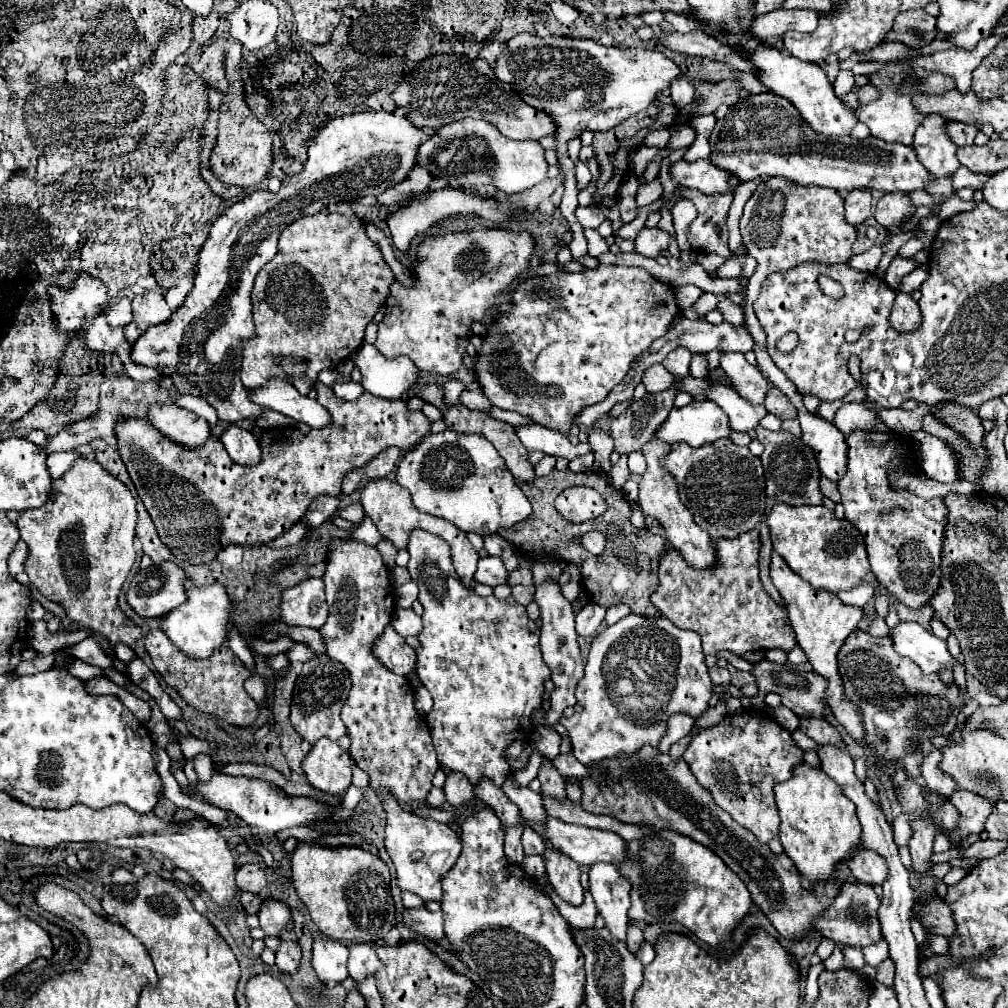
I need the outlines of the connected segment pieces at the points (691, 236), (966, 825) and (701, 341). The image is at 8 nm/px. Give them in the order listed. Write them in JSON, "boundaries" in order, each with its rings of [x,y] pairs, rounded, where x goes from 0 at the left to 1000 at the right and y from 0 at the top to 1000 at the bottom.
{"boundaries":[[[[677,184],[671,186],[667,199],[657,199],[657,205],[669,205],[675,197],[685,197],[690,207],[692,215],[683,225],[683,239],[690,251],[710,251],[718,257],[726,255],[722,247],[722,225],[720,215],[728,191],[688,191],[688,188],[681,188]]],[[[946,785],[940,795],[952,805],[952,813],[946,824],[935,824],[940,834],[944,834],[944,838],[950,838],[956,830],[964,828],[964,826],[972,826],[982,805],[984,799],[982,795],[976,795],[970,789],[964,789],[960,785]]],[[[673,314],[673,318],[669,320],[669,326],[665,326],[665,330],[661,330],[661,334],[649,338],[649,342],[641,350],[637,350],[637,354],[633,354],[633,358],[629,360],[629,364],[633,366],[633,370],[639,370],[649,360],[655,360],[671,344],[679,344],[685,350],[700,350],[700,348],[708,348],[708,346],[724,346],[724,348],[740,350],[740,348],[746,346],[746,332],[738,324],[726,322],[722,318],[716,318],[714,322],[706,322],[700,316],[685,318],[681,314]]]]}

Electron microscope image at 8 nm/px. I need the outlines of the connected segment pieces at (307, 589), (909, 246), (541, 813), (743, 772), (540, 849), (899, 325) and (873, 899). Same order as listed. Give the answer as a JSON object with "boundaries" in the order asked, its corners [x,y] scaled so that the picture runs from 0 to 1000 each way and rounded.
{"boundaries":[[[[302,574],[278,588],[278,616],[284,620],[304,620],[317,624],[325,614],[319,574]]],[[[905,236],[901,238],[897,243],[895,243],[891,249],[891,253],[897,256],[905,256],[911,249],[915,248],[916,242],[910,236]]],[[[510,769],[502,771],[502,775],[498,779],[498,785],[506,791],[508,797],[512,797],[516,801],[516,805],[518,805],[518,809],[522,813],[538,818],[538,814],[542,813],[542,805],[538,803],[538,791],[536,791],[536,787],[530,787],[524,781],[512,779]]],[[[738,703],[720,709],[710,721],[694,725],[677,751],[692,777],[704,783],[710,799],[724,807],[736,820],[744,822],[752,834],[762,836],[772,828],[774,818],[766,781],[768,777],[786,771],[786,763],[796,757],[796,749],[786,727],[772,719],[764,707]]],[[[521,820],[518,827],[518,839],[521,849],[539,847],[541,844],[537,830],[526,820]]],[[[891,289],[885,311],[883,311],[883,322],[889,328],[899,330],[899,328],[909,328],[913,320],[915,320],[915,311],[911,301],[905,297],[903,291]]],[[[837,874],[831,888],[823,896],[823,900],[815,904],[812,910],[806,910],[804,916],[813,928],[825,932],[827,936],[837,936],[843,939],[857,939],[857,938],[863,938],[875,932],[875,924],[871,918],[871,906],[869,906],[871,898],[873,898],[873,892],[869,890],[863,878]]]]}

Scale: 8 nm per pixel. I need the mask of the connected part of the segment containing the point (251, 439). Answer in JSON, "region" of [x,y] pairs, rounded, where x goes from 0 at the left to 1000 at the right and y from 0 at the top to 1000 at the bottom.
{"region":[[[226,422],[220,432],[218,438],[222,441],[222,445],[226,447],[226,451],[236,459],[236,461],[254,461],[258,455],[258,441],[254,438],[254,434],[250,432],[250,428],[244,428],[236,422]]]}

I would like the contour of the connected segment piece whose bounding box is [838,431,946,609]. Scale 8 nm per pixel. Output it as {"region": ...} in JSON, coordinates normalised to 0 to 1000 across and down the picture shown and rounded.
{"region":[[[857,430],[841,432],[841,469],[833,475],[831,487],[839,505],[839,517],[857,533],[861,557],[873,580],[881,584],[893,598],[913,604],[923,596],[933,576],[935,529],[938,523],[938,501],[935,495],[915,497],[903,489],[883,487],[879,477],[879,461],[887,449],[899,445],[899,436],[889,430]]]}

